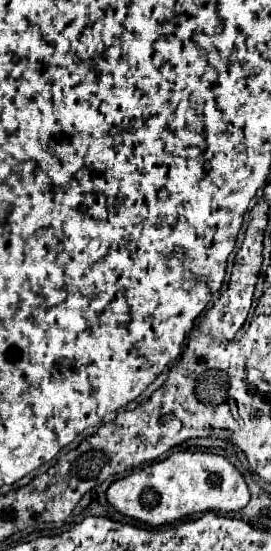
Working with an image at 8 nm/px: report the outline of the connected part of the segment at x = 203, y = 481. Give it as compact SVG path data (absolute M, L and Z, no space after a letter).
M172 453L168 459L146 465L128 477L116 479L106 491L108 503L128 519L150 527L172 525L204 511L240 511L250 501L250 491L238 469L212 453Z

